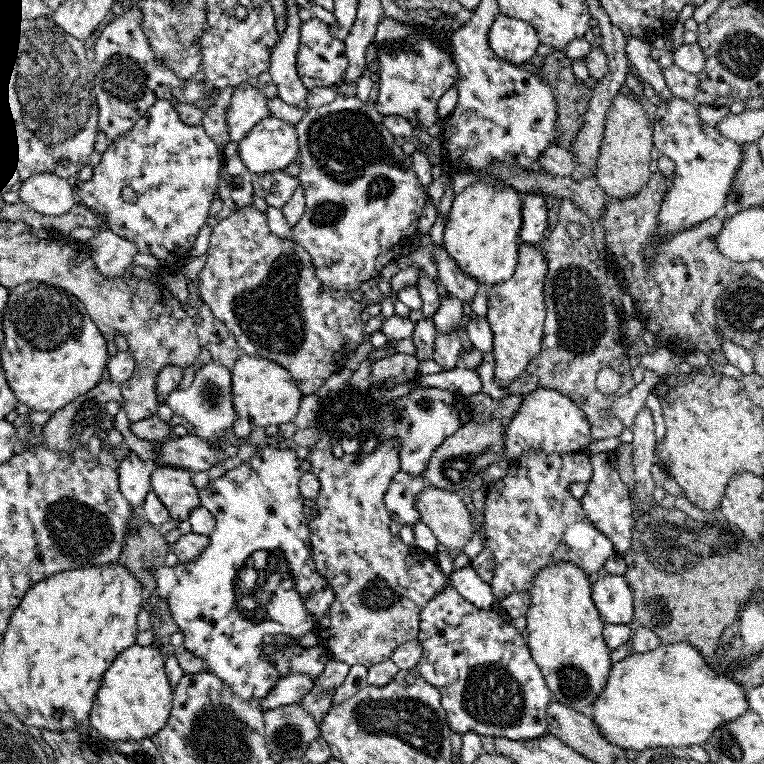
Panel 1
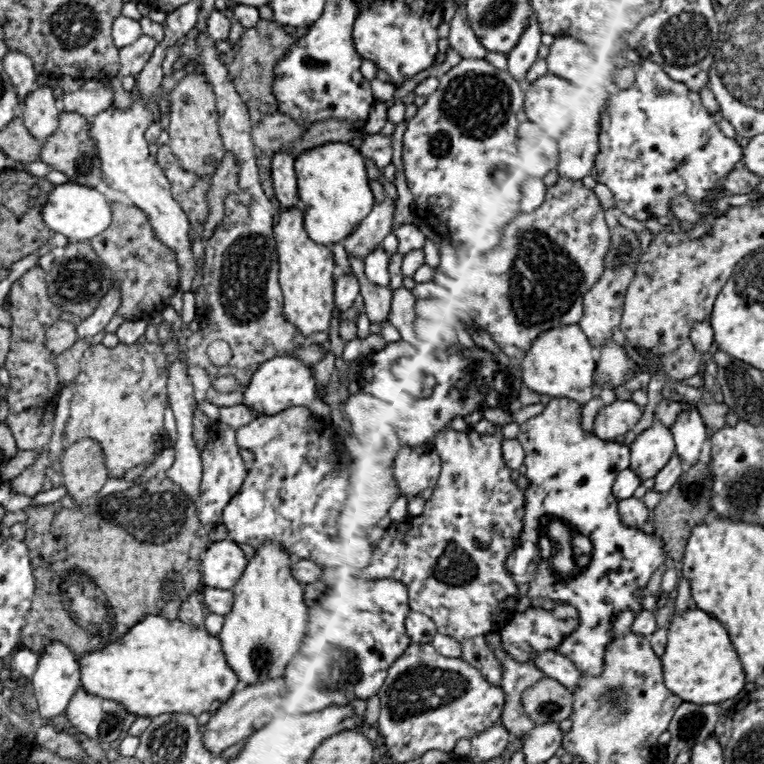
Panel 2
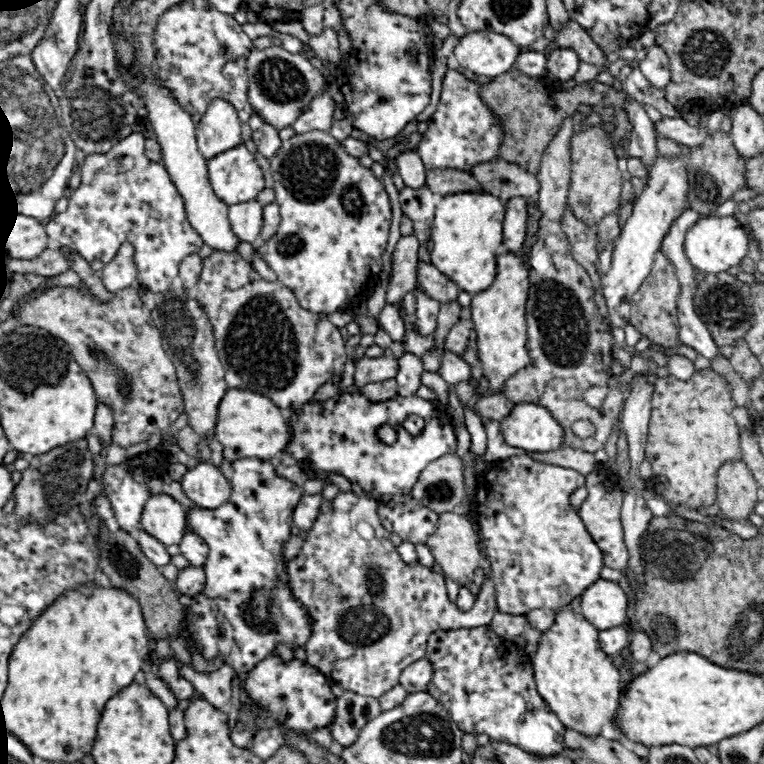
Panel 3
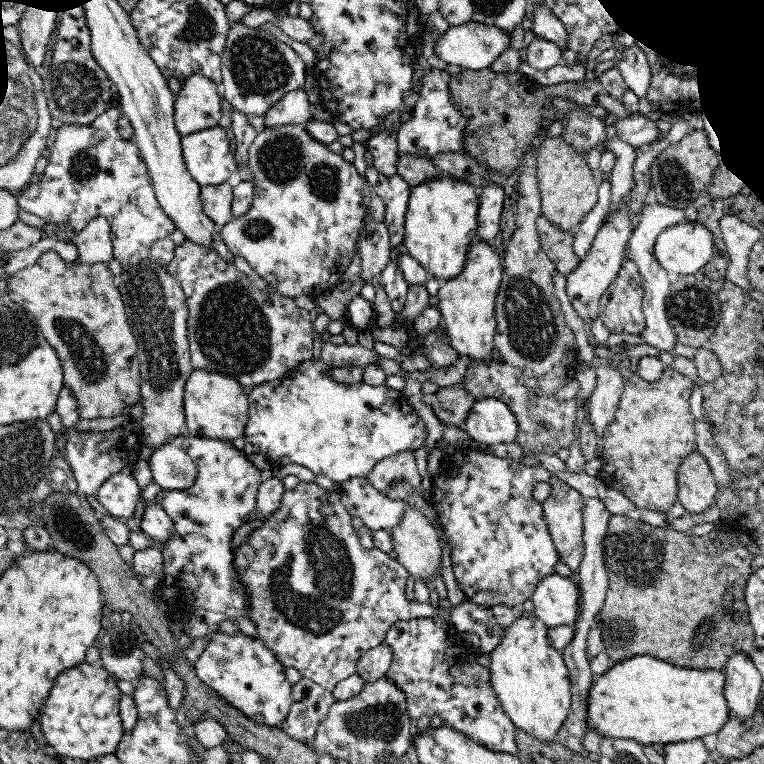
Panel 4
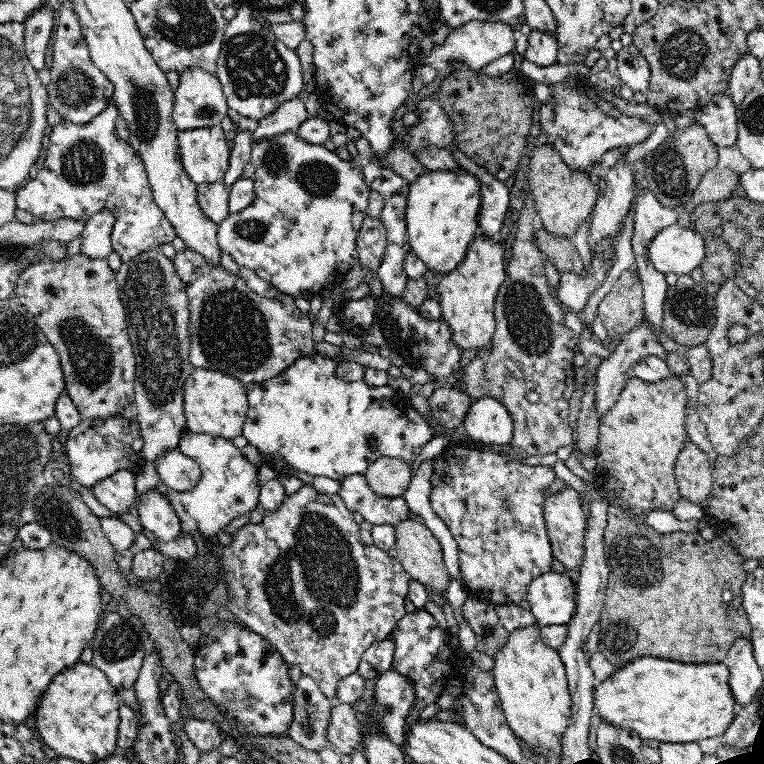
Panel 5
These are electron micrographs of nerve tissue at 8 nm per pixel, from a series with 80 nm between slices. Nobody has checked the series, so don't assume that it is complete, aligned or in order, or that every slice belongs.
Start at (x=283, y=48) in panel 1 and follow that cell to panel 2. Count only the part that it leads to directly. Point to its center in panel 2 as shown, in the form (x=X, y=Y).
(x=526, y=53)

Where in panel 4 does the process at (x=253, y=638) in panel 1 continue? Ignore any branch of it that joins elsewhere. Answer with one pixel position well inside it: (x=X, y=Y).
(x=198, y=585)

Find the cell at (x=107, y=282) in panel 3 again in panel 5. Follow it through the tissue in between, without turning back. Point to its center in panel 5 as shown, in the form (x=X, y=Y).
(x=95, y=240)

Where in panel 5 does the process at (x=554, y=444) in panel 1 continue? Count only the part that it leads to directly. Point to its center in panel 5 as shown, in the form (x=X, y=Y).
(x=486, y=421)

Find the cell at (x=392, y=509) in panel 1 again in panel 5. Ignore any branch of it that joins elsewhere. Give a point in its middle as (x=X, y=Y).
(x=378, y=511)

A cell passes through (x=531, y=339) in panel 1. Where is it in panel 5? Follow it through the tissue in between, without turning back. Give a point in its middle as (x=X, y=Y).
(x=466, y=297)

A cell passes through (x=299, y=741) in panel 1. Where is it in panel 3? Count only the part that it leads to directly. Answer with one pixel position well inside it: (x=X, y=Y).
(x=287, y=763)

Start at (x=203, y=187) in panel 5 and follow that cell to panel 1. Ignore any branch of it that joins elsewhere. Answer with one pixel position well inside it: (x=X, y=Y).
(x=274, y=188)

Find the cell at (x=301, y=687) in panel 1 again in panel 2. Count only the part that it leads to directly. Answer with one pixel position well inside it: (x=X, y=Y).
(x=555, y=666)

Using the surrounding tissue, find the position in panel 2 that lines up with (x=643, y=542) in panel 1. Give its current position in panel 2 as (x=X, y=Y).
(x=186, y=512)

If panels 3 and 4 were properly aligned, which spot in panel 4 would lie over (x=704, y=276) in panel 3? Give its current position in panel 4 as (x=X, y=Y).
(x=675, y=278)

